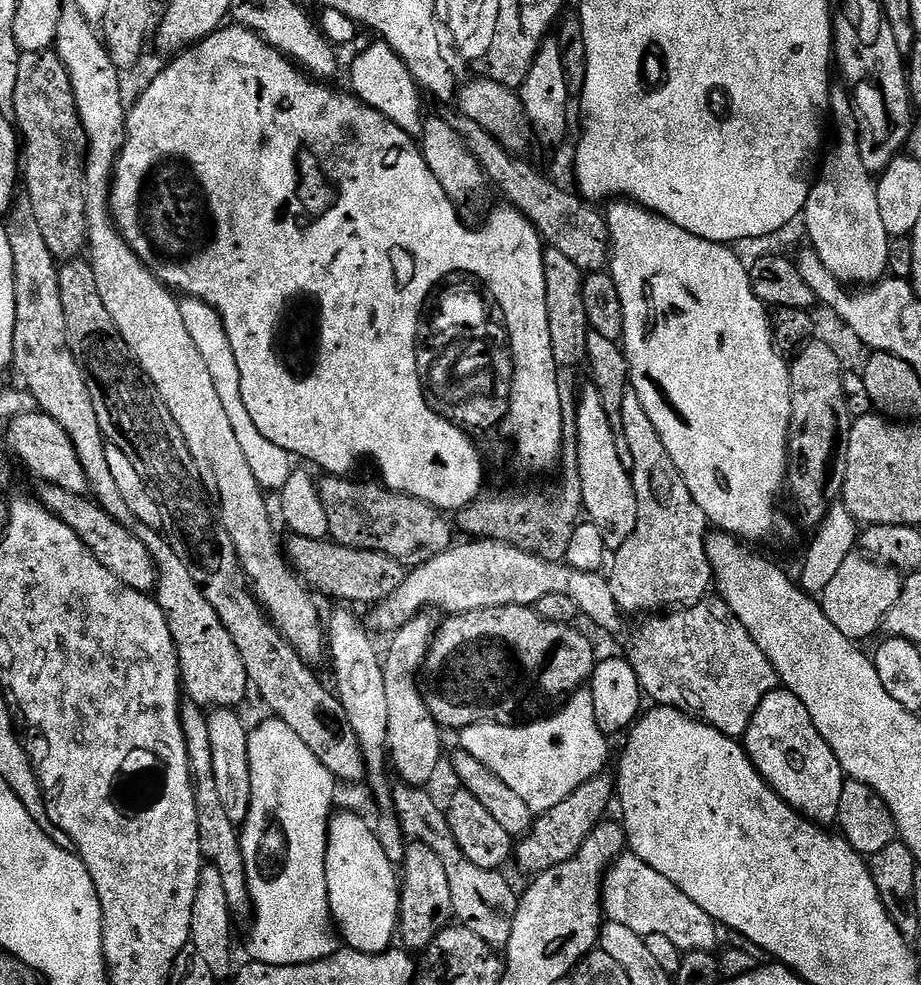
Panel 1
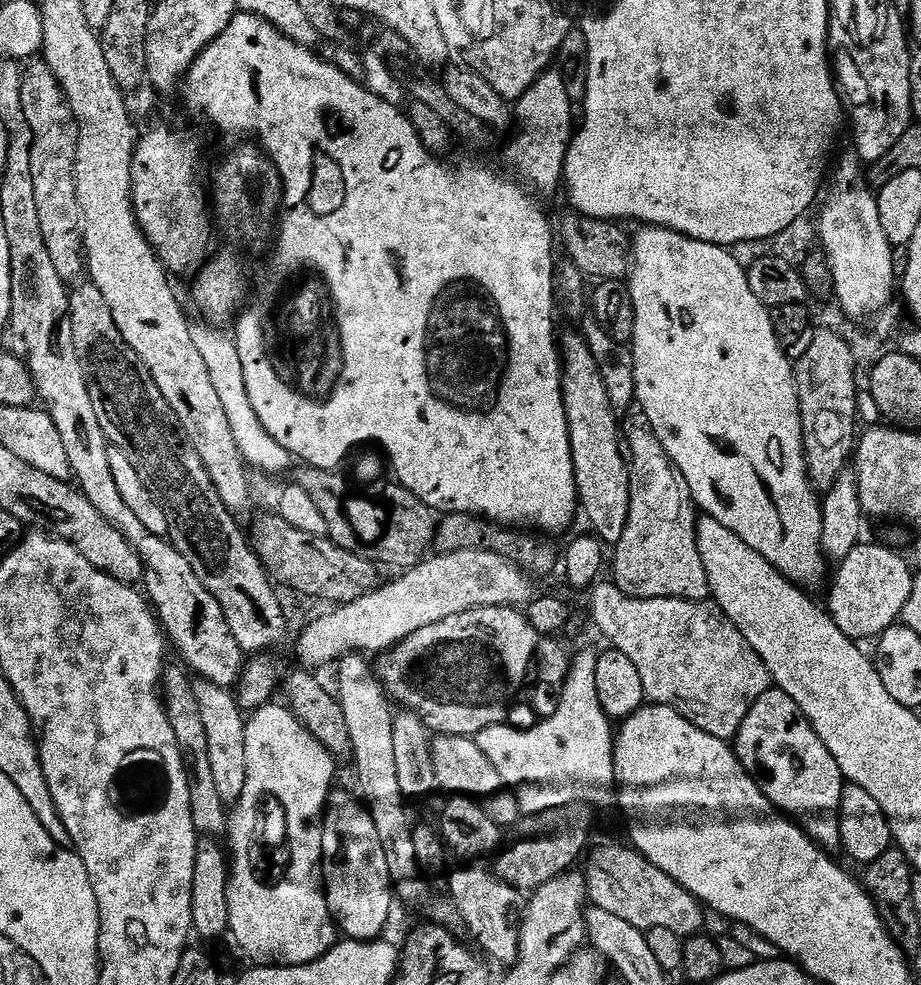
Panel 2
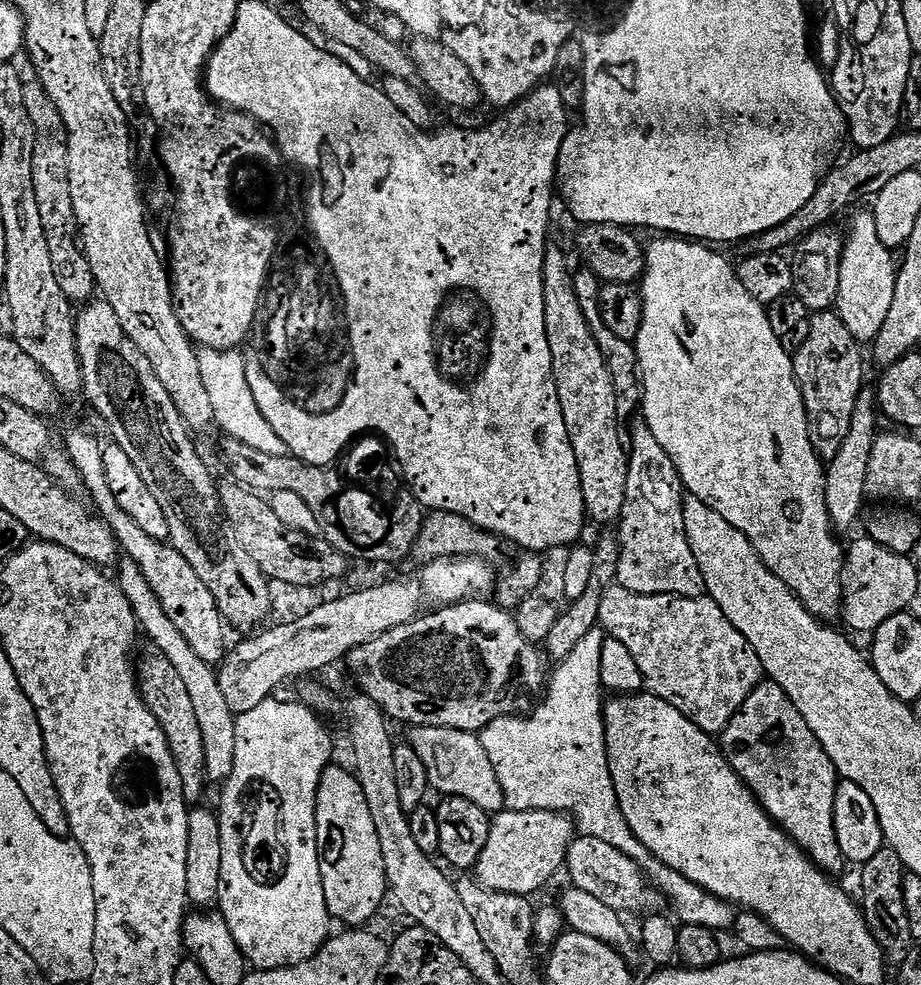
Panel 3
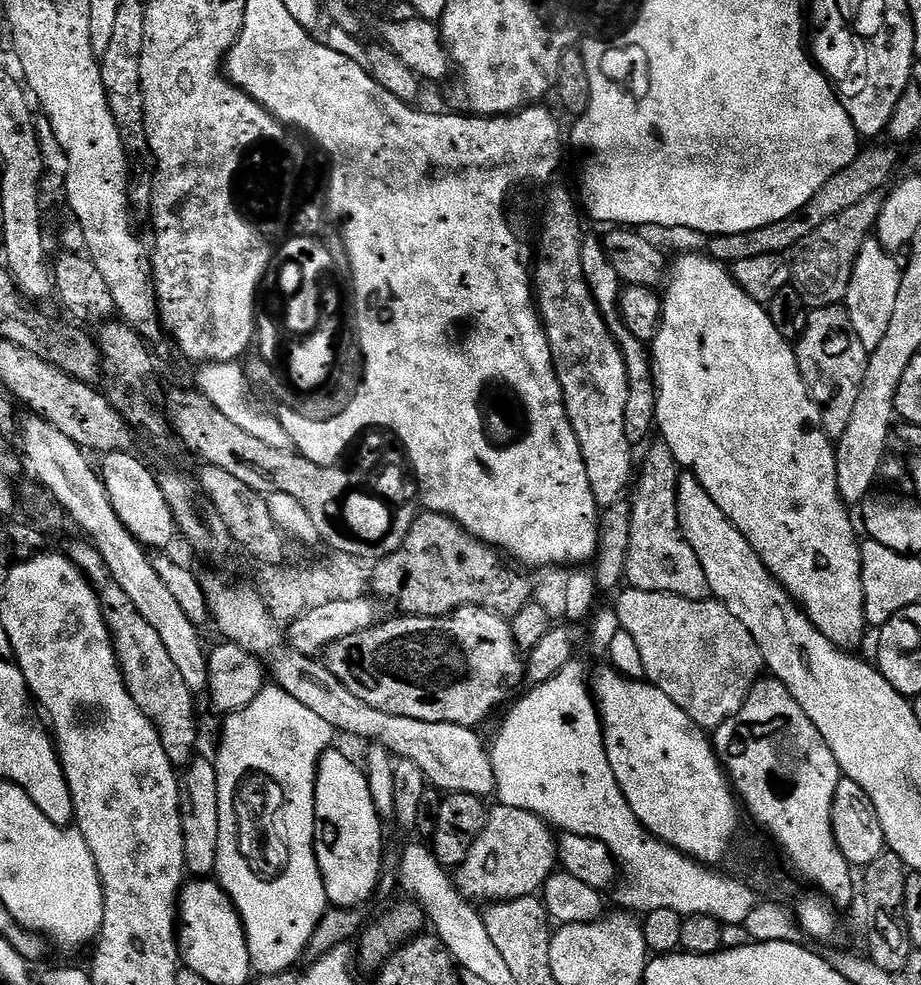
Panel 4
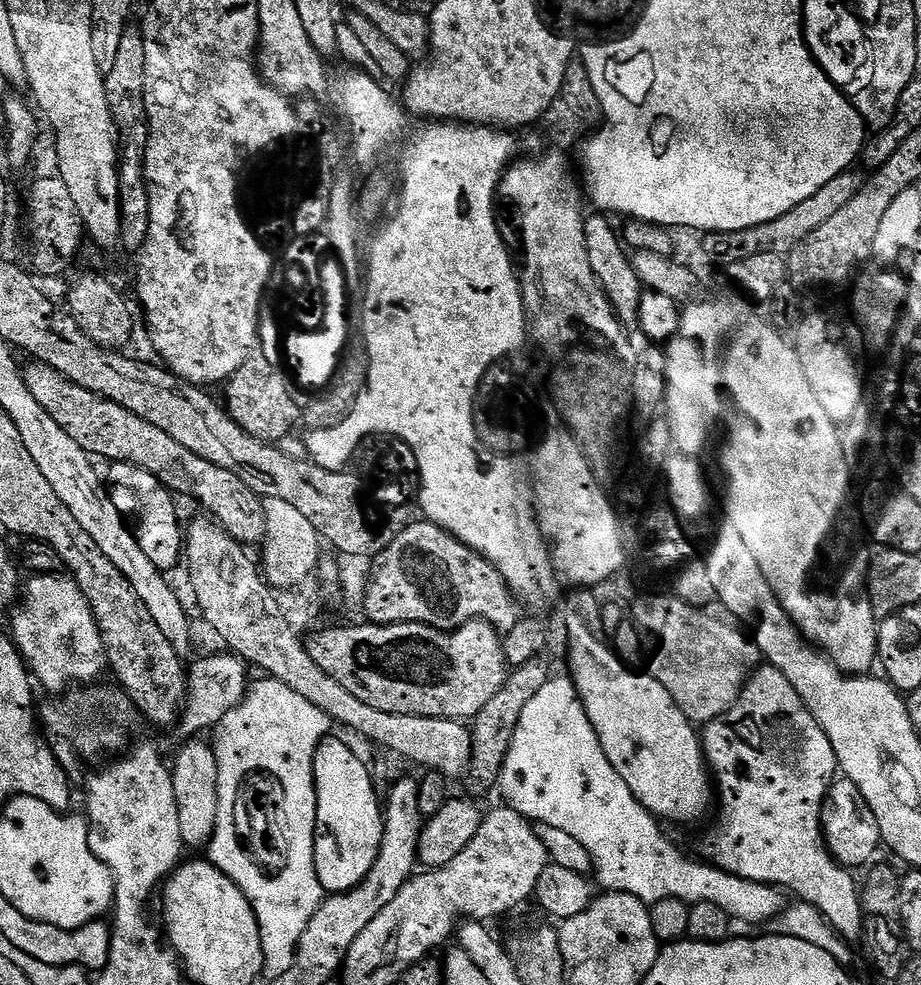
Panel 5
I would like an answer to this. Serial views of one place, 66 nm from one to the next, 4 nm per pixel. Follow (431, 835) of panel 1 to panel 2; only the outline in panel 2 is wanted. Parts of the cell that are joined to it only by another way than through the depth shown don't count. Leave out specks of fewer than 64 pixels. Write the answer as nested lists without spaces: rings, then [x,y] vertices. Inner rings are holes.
[[[460,866],[456,873],[448,880],[448,892],[451,903],[456,905],[456,911],[459,912],[463,927],[468,927],[473,938],[481,944],[483,955],[485,957],[497,960],[503,966],[510,966],[518,958],[518,950],[520,949],[520,929],[517,921],[512,921],[512,908],[517,910],[523,909],[526,904],[525,897],[522,895],[521,889],[515,888],[513,884],[508,884],[505,880],[501,880],[495,871],[484,869],[484,866]]]

